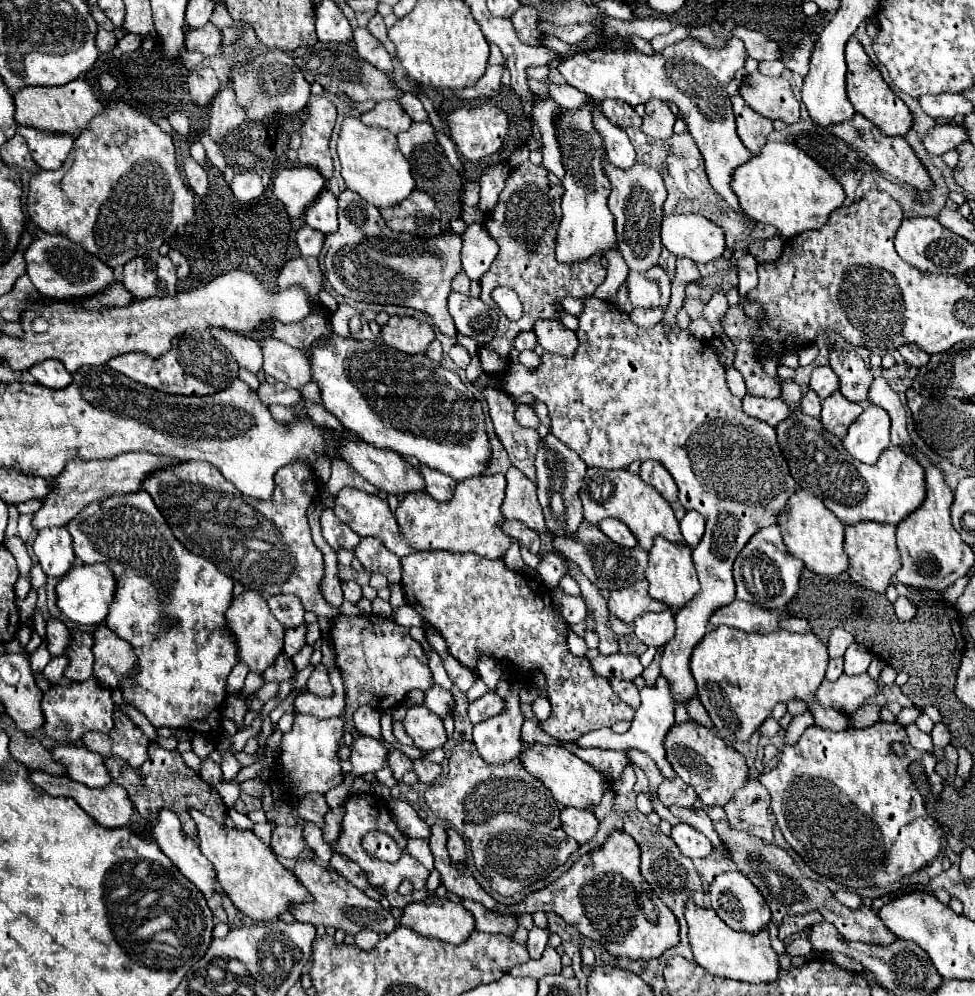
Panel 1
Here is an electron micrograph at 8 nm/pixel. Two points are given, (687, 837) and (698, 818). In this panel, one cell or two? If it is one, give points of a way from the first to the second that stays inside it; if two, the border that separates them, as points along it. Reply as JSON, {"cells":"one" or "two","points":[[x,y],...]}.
{"cells":"two","points":[[681,822],[690,825],[690,827],[693,827],[696,831],[702,832],[710,840],[710,843],[713,843],[714,849]]}

